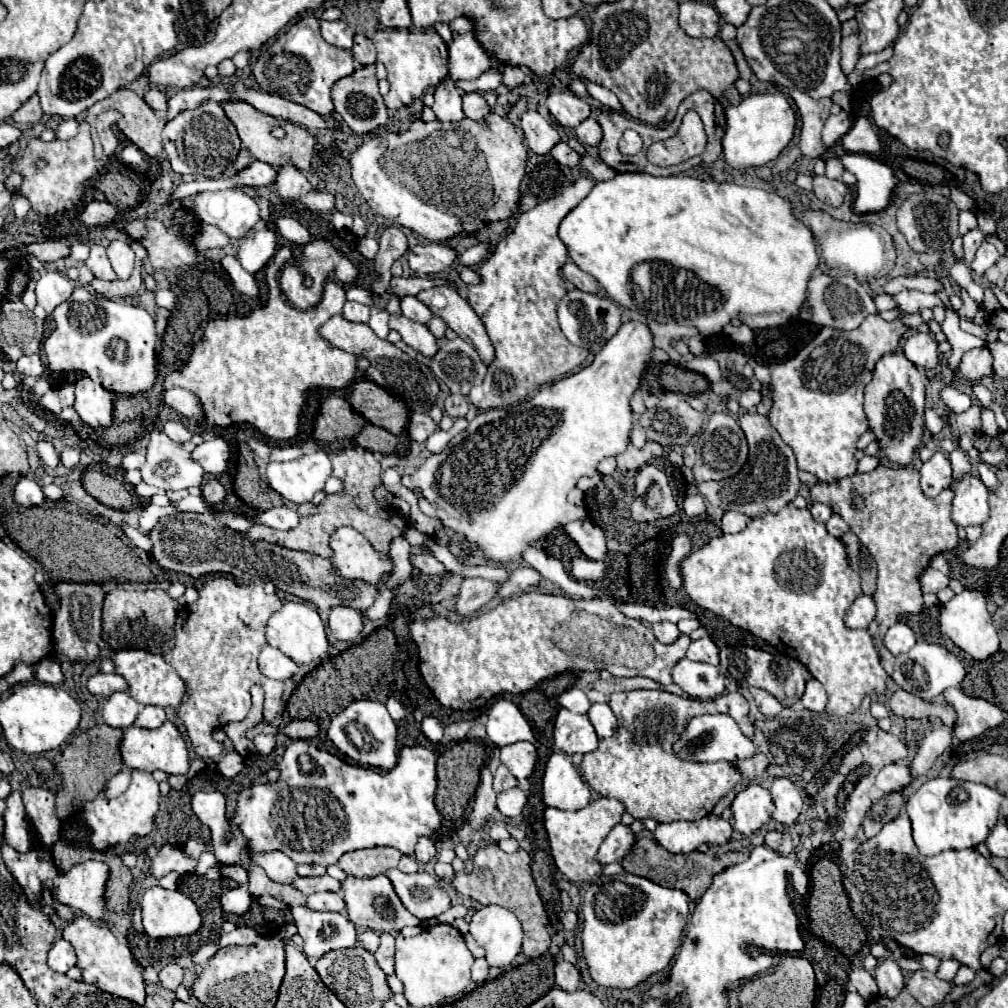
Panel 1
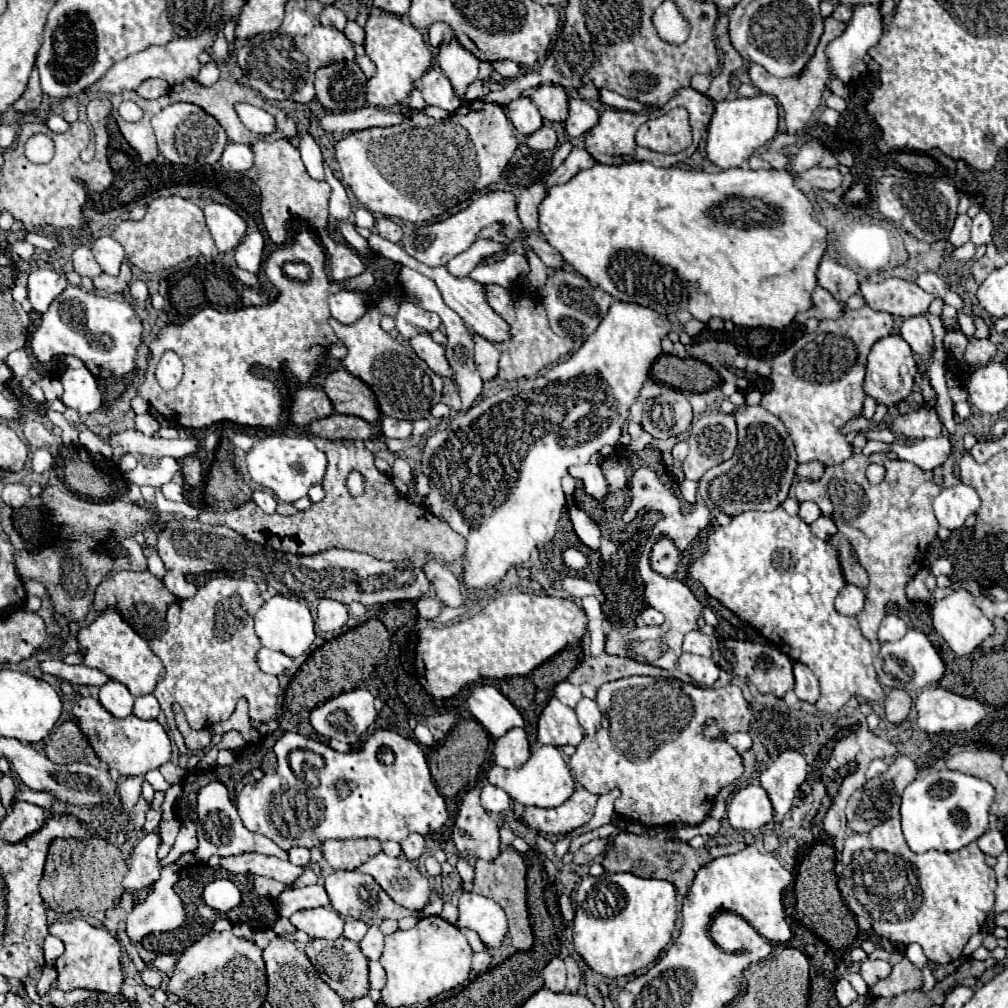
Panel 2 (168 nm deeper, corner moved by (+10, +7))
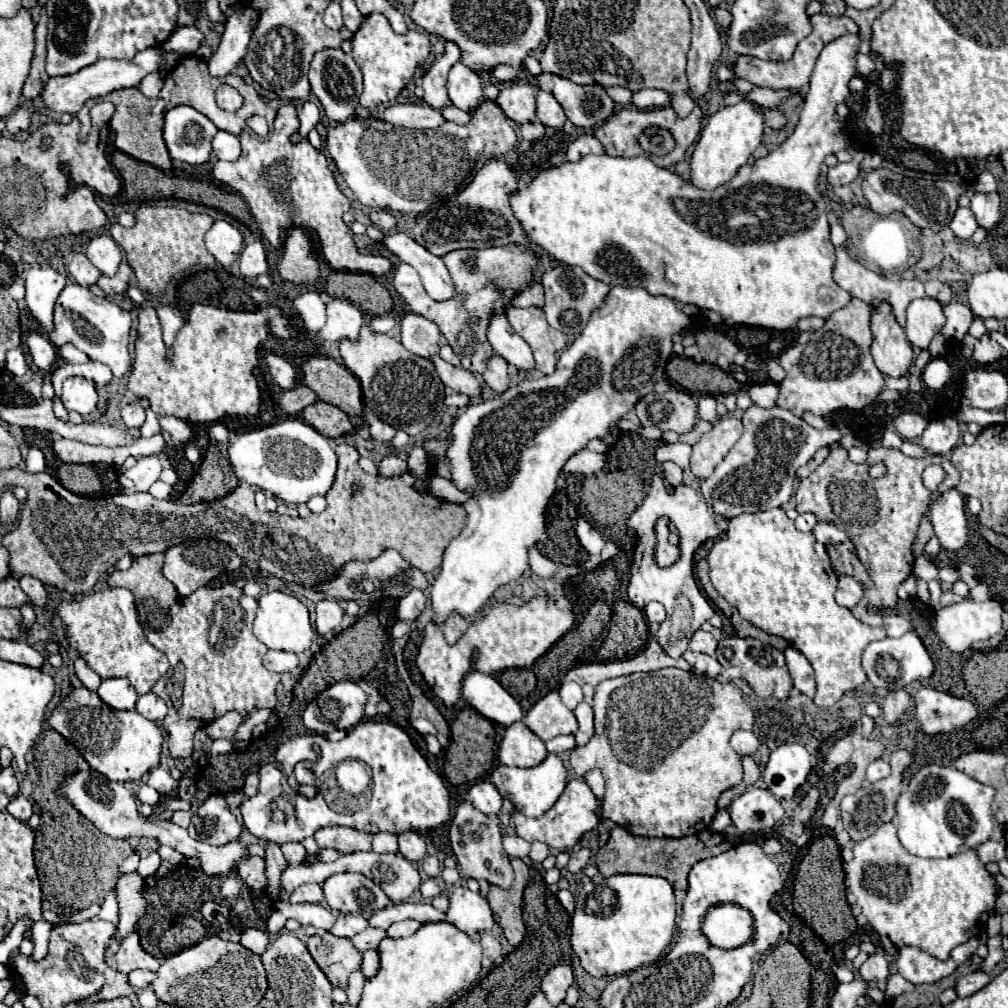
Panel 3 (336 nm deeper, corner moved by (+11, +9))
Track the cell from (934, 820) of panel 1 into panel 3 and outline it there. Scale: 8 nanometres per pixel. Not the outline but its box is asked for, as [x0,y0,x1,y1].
[897,766,995,858]

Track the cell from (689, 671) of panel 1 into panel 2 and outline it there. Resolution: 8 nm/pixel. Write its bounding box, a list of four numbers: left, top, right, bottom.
[678,654,720,686]

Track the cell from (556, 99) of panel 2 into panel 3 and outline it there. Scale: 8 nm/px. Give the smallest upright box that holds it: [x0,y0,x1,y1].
[537,90,567,128]

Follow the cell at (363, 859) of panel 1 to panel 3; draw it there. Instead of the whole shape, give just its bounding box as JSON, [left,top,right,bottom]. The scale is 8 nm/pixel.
[315,826,373,854]

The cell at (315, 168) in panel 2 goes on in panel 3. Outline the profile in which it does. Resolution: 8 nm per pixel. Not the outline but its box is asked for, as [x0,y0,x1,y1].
[293,102,319,142]

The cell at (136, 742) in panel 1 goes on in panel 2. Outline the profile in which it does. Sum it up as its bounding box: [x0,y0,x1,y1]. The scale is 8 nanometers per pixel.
[72,696,172,776]

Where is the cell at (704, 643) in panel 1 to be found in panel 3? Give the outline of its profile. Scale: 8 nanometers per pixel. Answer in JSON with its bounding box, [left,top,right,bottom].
[689,630,717,656]

